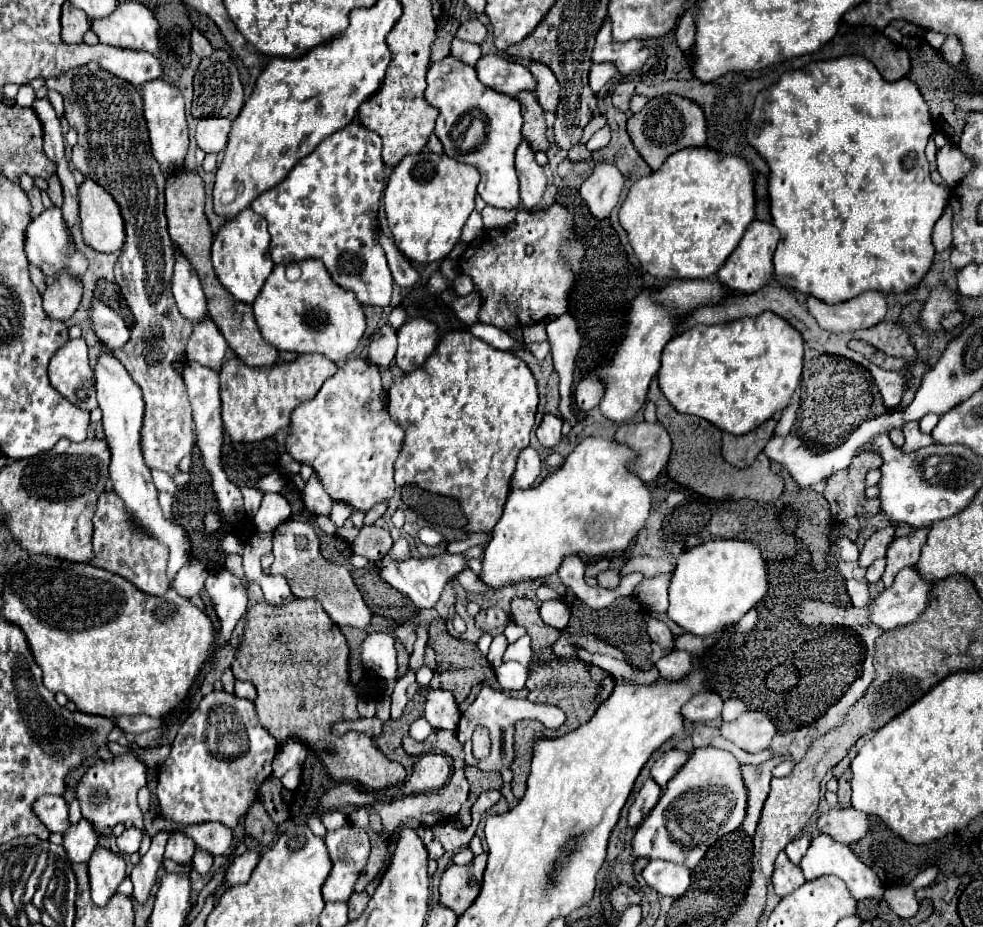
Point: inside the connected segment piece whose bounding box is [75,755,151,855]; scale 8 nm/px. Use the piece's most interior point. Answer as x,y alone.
108,791

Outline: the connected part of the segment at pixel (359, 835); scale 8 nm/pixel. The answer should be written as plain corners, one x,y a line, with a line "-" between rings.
347,823
343,829
327,833
325,845
333,861
333,871
323,883
323,899
329,901
349,901
355,893
355,883
359,873
365,869
369,857
369,835

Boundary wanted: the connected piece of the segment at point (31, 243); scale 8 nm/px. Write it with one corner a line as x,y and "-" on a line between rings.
45,209
39,217
33,217
29,229
27,229
27,239
25,239
25,253
31,265
37,265
45,275
57,275
59,271
67,271
73,279
83,281
83,275
87,271
87,259
83,253
73,243
71,231
67,229
67,221
63,221
61,209

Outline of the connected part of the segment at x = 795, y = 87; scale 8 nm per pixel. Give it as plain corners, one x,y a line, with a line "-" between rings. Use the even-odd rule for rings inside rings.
841,57
841,59
831,59
831,61
815,61
799,71
783,73
775,85
763,89
755,99
755,109
751,113
749,127
747,127
747,139
761,153
761,157
765,157
765,161
771,167
771,177
769,177
771,215
773,215
773,225
781,231
781,241
773,255
775,275
779,277
777,281
801,293
813,295
829,305
835,305
839,301
849,301
861,295
863,291
903,295
915,289
933,265
935,247
931,241
931,233
933,233
935,221
943,213
945,199
947,199
947,191
943,191
939,185
931,181
931,171
929,171
929,163
925,157
925,145
933,129
935,127
929,115
927,103
923,101
919,89
909,79
901,79
895,83
883,81
883,77
879,77
879,71
863,57

